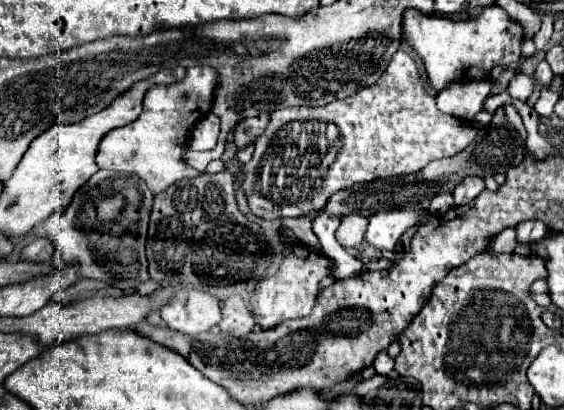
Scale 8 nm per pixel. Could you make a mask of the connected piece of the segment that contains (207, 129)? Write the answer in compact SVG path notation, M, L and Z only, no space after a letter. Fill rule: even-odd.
M206 114L202 120L198 120L196 128L192 130L190 148L192 150L210 150L216 146L220 132L220 118L216 114Z

